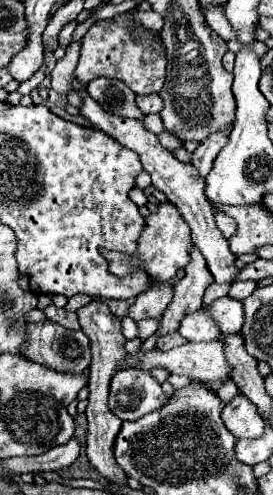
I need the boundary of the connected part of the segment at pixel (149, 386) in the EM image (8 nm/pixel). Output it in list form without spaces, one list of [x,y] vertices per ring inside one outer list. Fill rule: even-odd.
[[[126,368],[112,378],[108,406],[120,420],[138,420],[152,410],[160,410],[170,398],[172,394],[164,394],[150,372]]]

